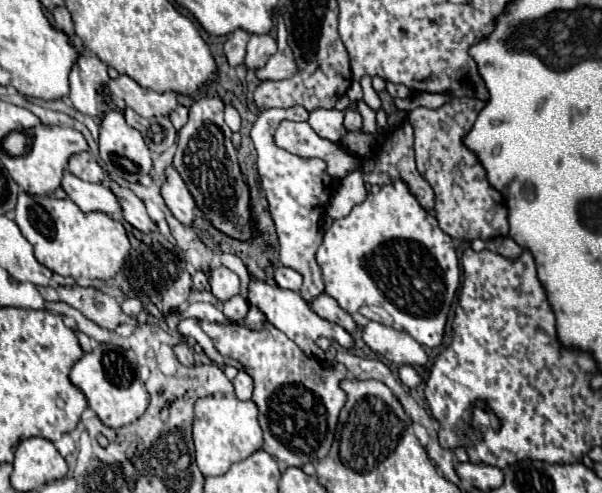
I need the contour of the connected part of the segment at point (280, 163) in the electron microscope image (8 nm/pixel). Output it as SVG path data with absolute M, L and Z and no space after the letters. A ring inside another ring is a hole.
M294 106L288 109L270 108L260 112L258 120L252 126L252 140L258 150L258 174L260 184L264 188L266 199L270 204L270 216L276 226L278 236L278 250L280 250L280 262L288 268L294 268L304 276L306 288L322 288L324 294L324 280L322 270L316 262L316 250L324 240L324 234L320 230L320 220L312 220L312 214L318 210L324 210L326 202L330 200L330 190L334 186L334 180L324 172L326 164L320 158L298 158L274 144L274 130L278 128L280 120L307 121L309 112L302 106Z

